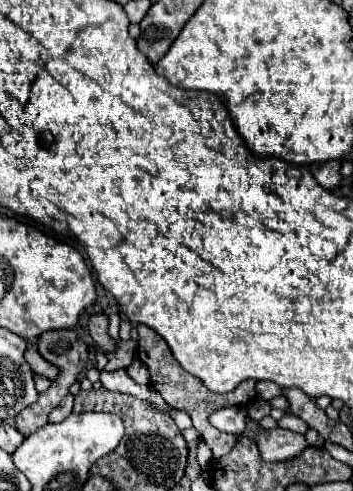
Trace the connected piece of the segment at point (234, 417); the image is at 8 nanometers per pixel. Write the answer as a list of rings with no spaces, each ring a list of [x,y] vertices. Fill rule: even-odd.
[[[243,406],[221,408],[211,416],[211,424],[229,434],[241,434],[247,426],[247,410]]]

